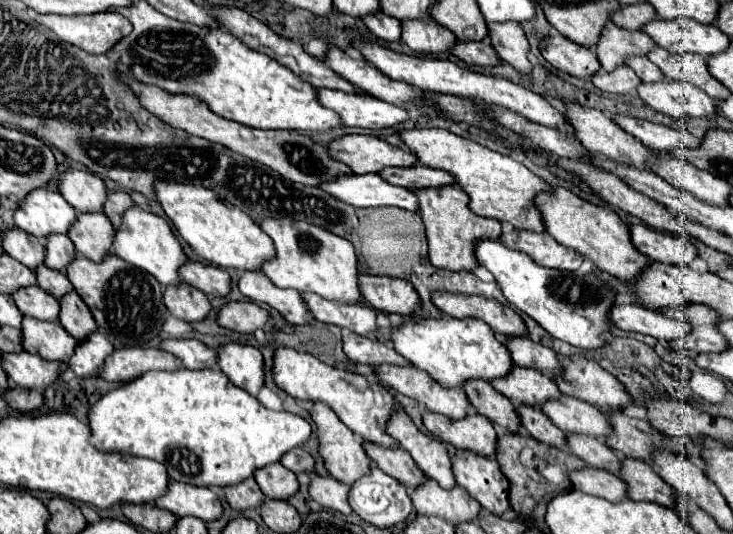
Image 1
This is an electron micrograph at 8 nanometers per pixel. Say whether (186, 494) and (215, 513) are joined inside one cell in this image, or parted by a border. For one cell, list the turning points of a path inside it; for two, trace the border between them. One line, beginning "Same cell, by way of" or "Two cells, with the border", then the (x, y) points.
Same cell, by way of (194, 508)

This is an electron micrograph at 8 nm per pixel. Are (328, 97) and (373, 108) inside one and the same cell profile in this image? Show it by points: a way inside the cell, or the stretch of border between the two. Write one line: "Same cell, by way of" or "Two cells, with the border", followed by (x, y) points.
Same cell, by way of (350, 101)

